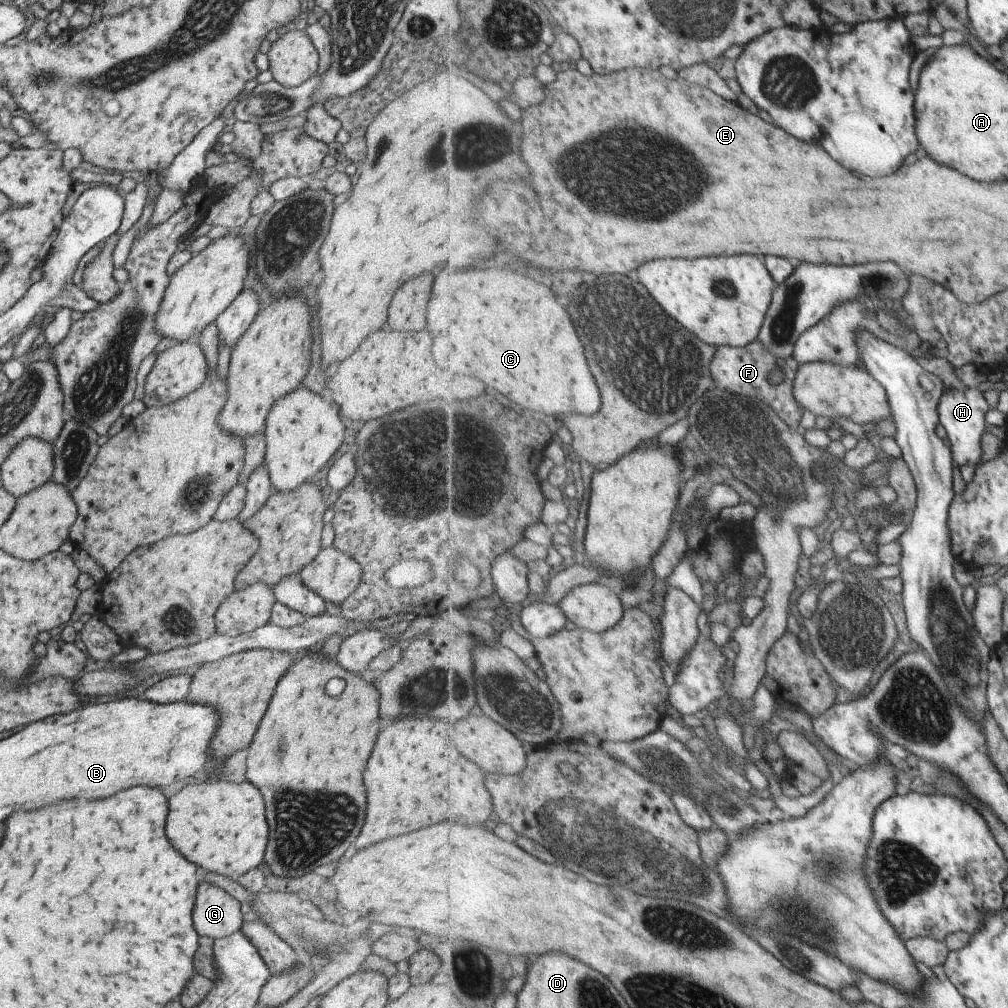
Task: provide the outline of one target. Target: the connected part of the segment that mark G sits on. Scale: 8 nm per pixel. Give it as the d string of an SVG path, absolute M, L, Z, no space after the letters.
M200 881L191 912L193 928L198 936L220 939L240 930L244 921L239 904L221 887Z

